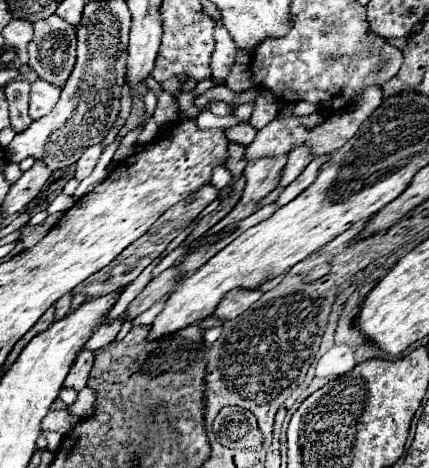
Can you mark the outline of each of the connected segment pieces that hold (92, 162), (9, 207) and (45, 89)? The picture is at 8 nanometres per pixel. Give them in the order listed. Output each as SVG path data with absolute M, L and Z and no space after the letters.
M100 144L90 146L90 148L84 150L84 154L80 156L80 160L76 162L76 174L74 174L76 180L84 180L84 178L94 170L94 166L96 166L102 150L104 150L104 148L102 148Z
M36 160L34 166L26 170L16 184L10 186L10 192L6 194L2 204L2 212L6 216L12 216L18 210L22 210L26 204L30 204L38 196L38 192L44 188L50 174L52 172L46 168L46 164L42 160Z
M42 78L32 82L32 90L30 90L30 116L32 116L32 120L48 114L52 110L52 106L58 102L58 96L60 96L60 88L54 86L52 82L46 82Z

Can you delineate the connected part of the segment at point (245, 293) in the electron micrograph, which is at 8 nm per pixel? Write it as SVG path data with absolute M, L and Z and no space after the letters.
M234 288L220 300L220 304L214 310L214 316L222 318L222 320L232 320L238 314L242 314L244 310L248 310L260 296L262 296L262 290L258 290L258 288L256 290Z

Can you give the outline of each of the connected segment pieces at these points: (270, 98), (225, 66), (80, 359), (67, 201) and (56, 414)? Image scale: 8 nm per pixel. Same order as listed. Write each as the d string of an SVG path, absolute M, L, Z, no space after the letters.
M260 90L258 92L258 98L256 98L256 104L254 104L254 112L252 112L252 118L250 118L250 126L254 130L260 130L264 128L272 118L276 118L276 112L280 108L280 100L268 92L268 90Z
M222 18L216 20L216 26L214 26L214 40L216 40L216 46L214 46L214 52L212 52L212 76L220 82L226 80L228 72L230 72L230 66L234 64L234 56L236 56L236 44L234 40L230 38Z
M82 348L68 372L64 380L64 387L74 388L76 392L79 392L86 386L86 380L88 380L88 374L90 374L90 368L92 368L92 362L94 362L94 354L86 348Z
M60 194L60 196L56 196L56 198L50 202L50 206L46 208L46 212L48 212L48 214L54 214L54 212L60 212L60 210L68 210L72 204L74 204L74 198L72 198L72 196Z
M54 410L54 412L48 412L44 416L44 420L40 422L40 428L42 432L56 431L62 436L67 434L72 426L75 426L81 418L71 415L68 410Z

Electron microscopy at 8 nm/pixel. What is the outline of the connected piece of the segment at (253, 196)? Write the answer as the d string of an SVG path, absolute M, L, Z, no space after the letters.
M286 154L272 156L272 158L258 158L258 160L248 162L248 166L244 170L246 186L244 186L241 199L226 218L222 218L218 224L214 224L208 230L208 234L222 230L224 226L228 226L234 220L246 218L250 212L256 212L261 207L259 202L268 192L276 188L276 174L280 172L280 166L284 166L284 158L286 158Z

